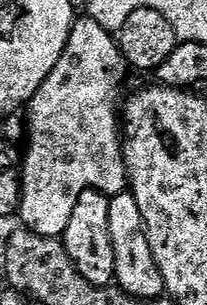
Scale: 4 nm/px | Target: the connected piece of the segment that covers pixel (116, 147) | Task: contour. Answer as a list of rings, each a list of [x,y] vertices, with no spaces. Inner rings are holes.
[[[74,18],[63,57],[59,57],[55,69],[47,73],[47,81],[39,85],[27,104],[29,144],[23,147],[19,208],[20,226],[24,230],[39,233],[39,237],[61,239],[71,221],[75,204],[84,191],[101,191],[112,197],[126,190],[127,172],[123,131],[119,126],[119,99],[117,103],[117,94],[121,91],[121,67],[123,60],[118,40],[111,32],[91,18]]]

